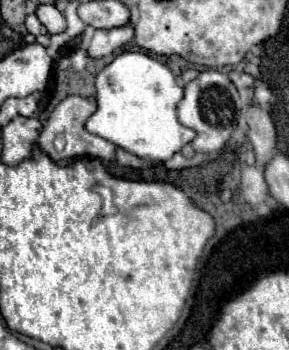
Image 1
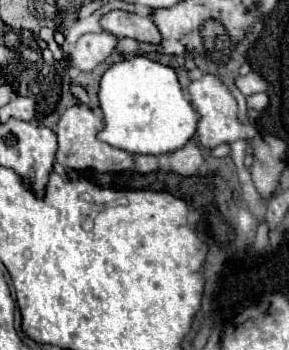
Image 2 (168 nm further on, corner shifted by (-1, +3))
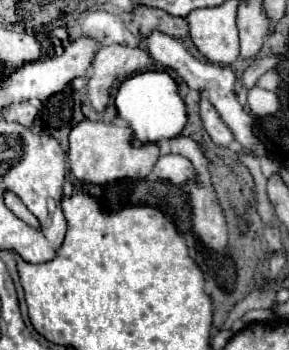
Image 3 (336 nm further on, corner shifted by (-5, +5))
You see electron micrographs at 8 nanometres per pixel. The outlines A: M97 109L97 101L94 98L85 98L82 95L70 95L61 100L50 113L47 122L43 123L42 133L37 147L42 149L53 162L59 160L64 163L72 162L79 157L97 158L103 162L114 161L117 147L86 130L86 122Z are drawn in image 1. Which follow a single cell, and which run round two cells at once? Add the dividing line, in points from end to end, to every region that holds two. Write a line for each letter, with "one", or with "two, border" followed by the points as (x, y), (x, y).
A: one

